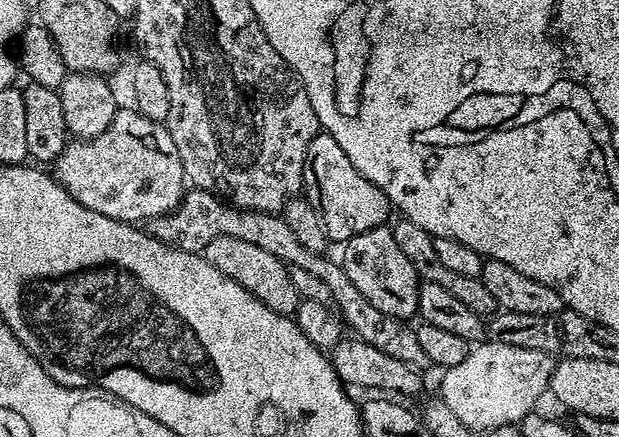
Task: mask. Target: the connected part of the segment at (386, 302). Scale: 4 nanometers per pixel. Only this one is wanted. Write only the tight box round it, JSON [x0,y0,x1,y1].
[340,225,420,320]

